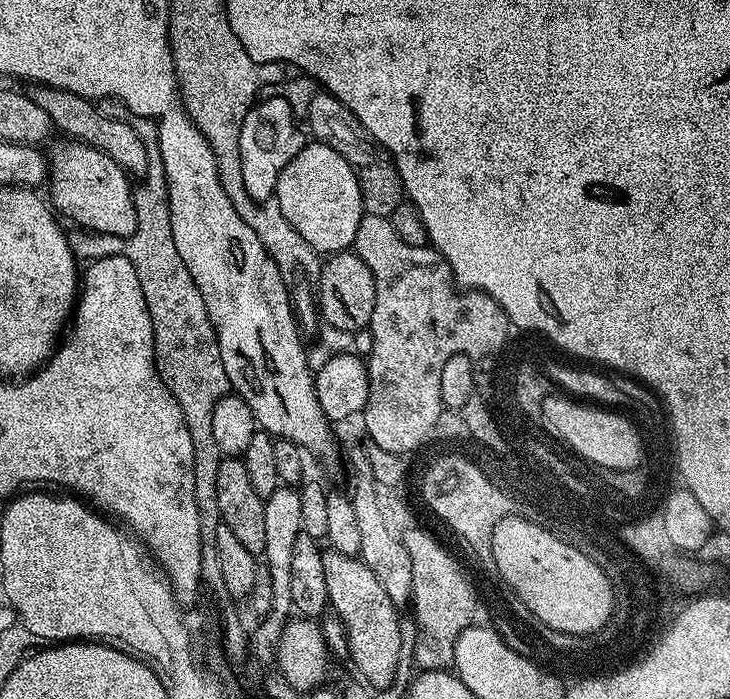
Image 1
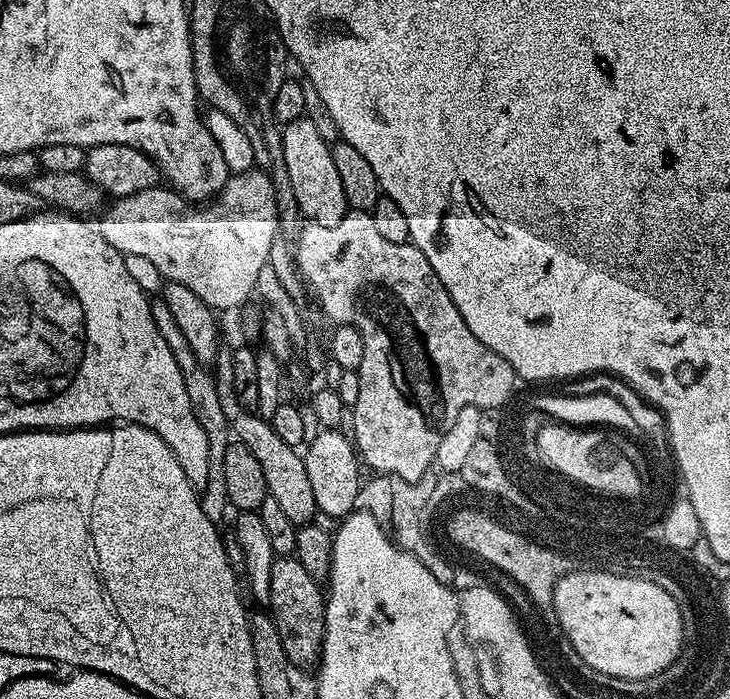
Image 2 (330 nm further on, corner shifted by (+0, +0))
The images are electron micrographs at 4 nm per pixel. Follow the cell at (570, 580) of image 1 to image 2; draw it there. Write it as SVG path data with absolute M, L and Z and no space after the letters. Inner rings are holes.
M581 574L568 576L560 588L553 588L553 604L564 637L586 665L618 679L649 679L664 672L681 653L683 622L678 605L662 587L638 580L616 580L616 576Z

